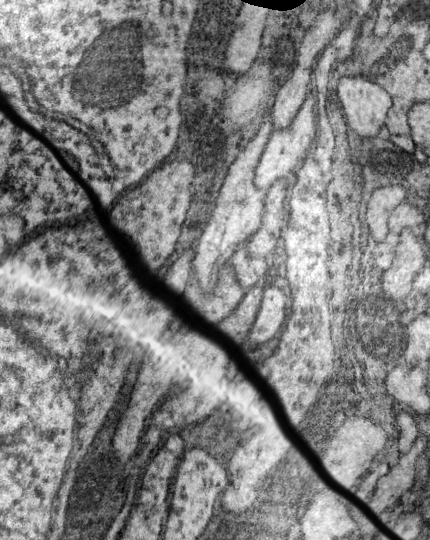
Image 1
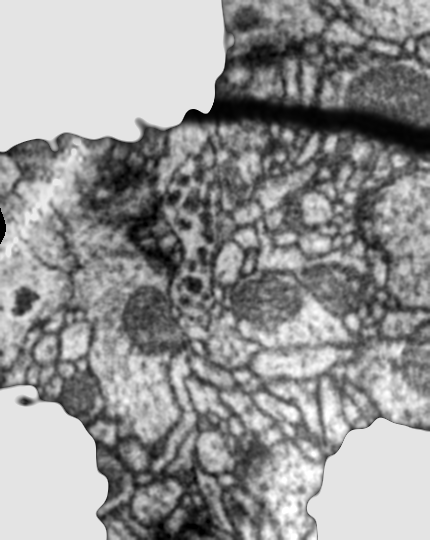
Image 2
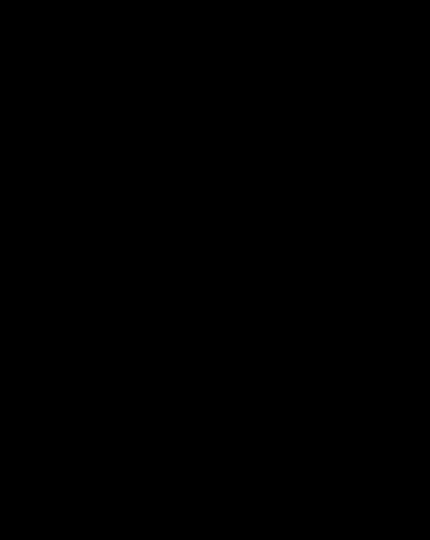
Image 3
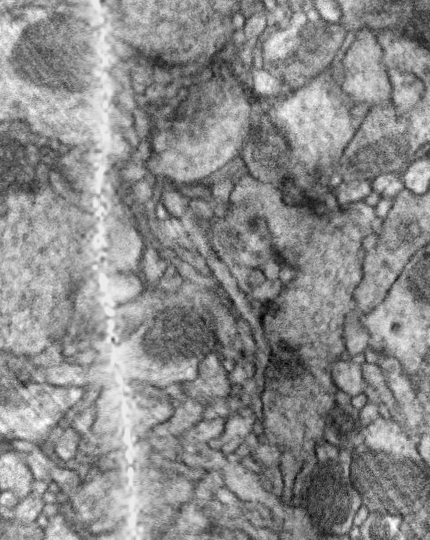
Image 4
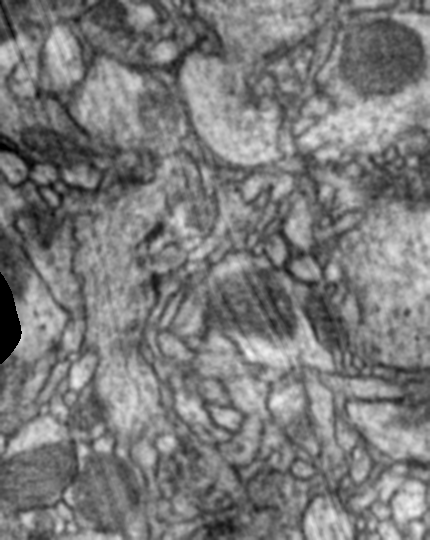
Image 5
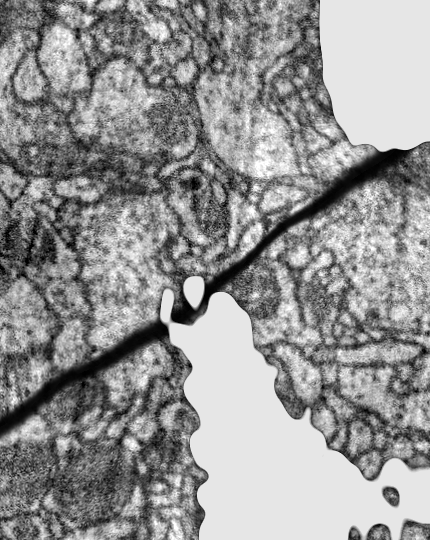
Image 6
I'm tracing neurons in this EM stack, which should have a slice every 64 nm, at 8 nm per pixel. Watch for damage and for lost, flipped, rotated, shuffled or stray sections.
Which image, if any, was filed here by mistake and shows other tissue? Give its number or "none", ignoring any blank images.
1

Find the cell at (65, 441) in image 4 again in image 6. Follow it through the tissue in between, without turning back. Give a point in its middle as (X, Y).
(361, 437)

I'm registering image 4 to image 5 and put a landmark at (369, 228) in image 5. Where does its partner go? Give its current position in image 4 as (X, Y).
(70, 211)

